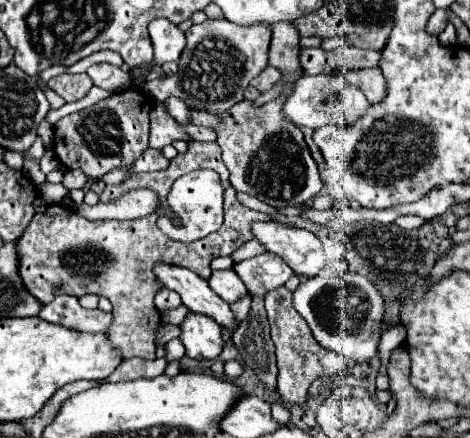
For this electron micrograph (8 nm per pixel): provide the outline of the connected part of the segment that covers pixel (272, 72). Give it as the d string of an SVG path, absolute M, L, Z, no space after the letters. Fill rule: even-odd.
M267 65L267 69L265 69L265 71L261 71L261 75L253 77L251 85L263 93L263 91L271 89L271 87L273 87L273 85L279 81L279 77L281 77L281 71L279 71L277 67L271 67L271 65Z

